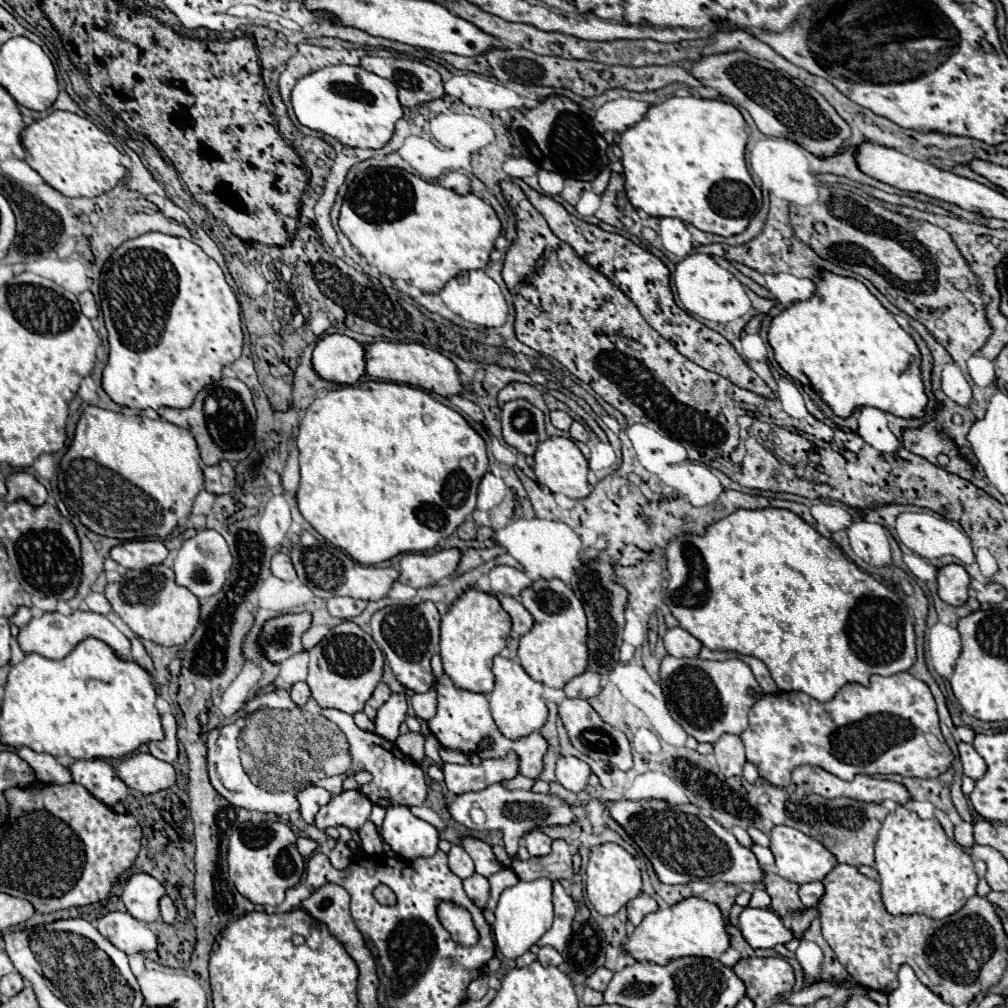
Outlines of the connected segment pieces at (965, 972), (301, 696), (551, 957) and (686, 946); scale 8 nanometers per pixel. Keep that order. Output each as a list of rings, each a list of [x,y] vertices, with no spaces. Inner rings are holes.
[[[836,865],[822,883],[826,887],[826,893],[818,905],[822,919],[822,935],[852,977],[852,981],[866,991],[880,991],[886,995],[894,991],[898,983],[898,969],[904,963],[914,969],[916,977],[932,993],[940,995],[944,1003],[954,1007],[962,1003],[968,1005],[978,993],[986,991],[1002,979],[1002,973],[1006,969],[1006,935],[992,903],[988,903],[984,897],[976,895],[968,899],[968,903],[958,913],[934,921],[926,915],[890,915],[880,897],[880,883],[864,877],[856,867]]]
[[[294,683],[290,689],[290,697],[298,707],[304,707],[304,703],[310,699],[310,687],[306,683]]]
[[[542,947],[542,949],[538,951],[538,961],[540,961],[544,967],[548,967],[548,965],[558,967],[558,965],[562,963],[562,955],[560,955],[554,947]]]
[[[690,897],[668,909],[658,909],[644,917],[644,921],[634,927],[632,935],[622,943],[622,949],[636,961],[652,961],[658,965],[668,965],[680,957],[708,957],[718,959],[730,947],[730,937],[722,921],[720,909],[714,903]]]

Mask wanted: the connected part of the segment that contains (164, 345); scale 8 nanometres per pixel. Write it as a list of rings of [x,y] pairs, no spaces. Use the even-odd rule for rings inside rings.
[[[144,233],[122,243],[104,263],[100,275],[100,309],[108,329],[110,357],[102,373],[108,397],[136,411],[158,407],[190,407],[200,389],[222,379],[222,367],[242,353],[240,305],[218,263],[196,243],[164,233]]]

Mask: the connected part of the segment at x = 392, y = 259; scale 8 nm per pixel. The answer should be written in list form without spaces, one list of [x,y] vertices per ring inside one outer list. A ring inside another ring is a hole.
[[[368,169],[358,173],[348,185],[348,193],[340,209],[340,229],[366,257],[368,265],[376,267],[390,279],[404,279],[408,285],[414,285],[424,293],[438,293],[448,279],[464,271],[484,269],[490,261],[494,241],[502,231],[494,209],[474,193],[458,195],[452,189],[428,183],[402,169]]]

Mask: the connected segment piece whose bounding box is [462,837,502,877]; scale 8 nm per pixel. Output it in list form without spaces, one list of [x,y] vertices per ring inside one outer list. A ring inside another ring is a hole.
[[[466,837],[462,847],[472,857],[474,865],[476,865],[476,873],[480,873],[482,877],[490,877],[502,869],[502,863],[496,859],[496,855],[492,853],[492,847],[488,843],[484,843],[480,839]]]

